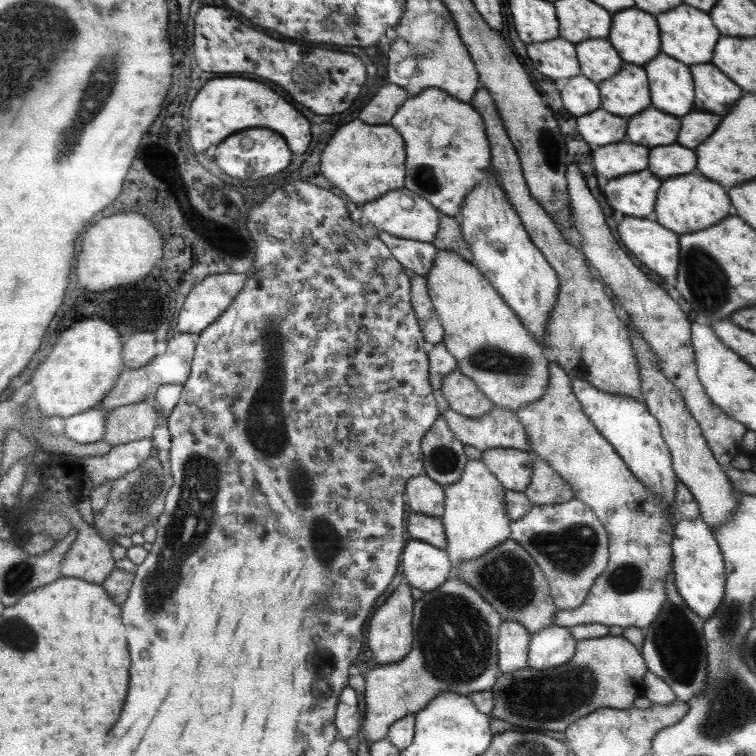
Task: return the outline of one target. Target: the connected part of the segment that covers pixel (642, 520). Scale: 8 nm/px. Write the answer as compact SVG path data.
M554 358L550 359L551 374L550 374L550 383L548 383L547 390L544 395L542 395L538 400L534 402L525 404L521 406L520 409L516 409L516 416L519 417L519 420L522 421L524 429L527 430L528 441L531 442L531 447L529 448L537 458L546 460L564 480L567 481L571 488L574 490L575 498L578 500L584 501L584 504L588 505L588 508L592 509L592 512L596 513L596 516L602 521L604 528L610 533L610 555L608 559L608 564L605 566L606 570L600 574L599 578L595 581L594 586L591 588L590 594L587 596L587 600L583 603L583 606L572 610L558 610L556 612L555 624L564 628L572 628L576 625L585 625L585 624L603 624L604 626L621 626L626 628L629 626L635 626L644 630L648 625L652 624L656 618L658 618L659 612L663 608L663 604L667 600L667 591L666 591L666 582L668 580L668 574L673 572L671 568L672 559L674 558L673 548L671 547L672 539L674 538L674 526L671 526L671 523L668 519L668 513L664 509L662 502L653 495L646 487L642 484L638 477L634 475L630 468L628 468L627 463L623 460L623 457L615 451L615 447L611 442L607 441L607 438L599 433L599 430L595 428L595 424L592 422L591 417L584 412L584 408L581 405L580 400L577 399L576 392L573 391L573 382L572 378L568 376L567 372L564 372L558 362Z

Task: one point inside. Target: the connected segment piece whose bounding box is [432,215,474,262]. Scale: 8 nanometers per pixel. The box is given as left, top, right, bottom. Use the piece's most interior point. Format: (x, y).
(450, 238)

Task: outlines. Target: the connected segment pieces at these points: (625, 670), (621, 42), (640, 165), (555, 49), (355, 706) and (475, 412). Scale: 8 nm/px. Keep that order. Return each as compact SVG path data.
M608 635L600 638L579 640L575 648L575 655L568 662L547 668L534 670L528 666L514 673L501 673L496 684L491 688L494 693L495 705L490 717L504 719L510 724L515 724L518 730L543 732L554 730L565 731L575 720L590 715L599 708L617 708L628 710L634 707L634 700L644 694L646 687L647 663L642 651L627 637L622 635Z
M636 8L615 14L616 20L613 20L607 39L624 61L644 67L661 53L656 18Z
M624 142L610 144L608 148L594 150L593 162L597 176L612 180L648 168L648 148Z
M562 37L526 45L527 53L536 70L553 81L572 79L582 73L577 46Z
M348 685L339 699L339 714L335 719L340 736L345 741L352 736L357 736L361 731L362 712L363 697Z
M452 372L444 377L441 393L449 408L468 418L480 418L495 410L495 404L469 376Z

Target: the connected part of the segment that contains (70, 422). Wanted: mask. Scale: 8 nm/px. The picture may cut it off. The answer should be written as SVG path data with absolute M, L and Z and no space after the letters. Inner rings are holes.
M91 408L90 411L65 418L65 434L69 440L78 444L93 444L102 441L106 432L108 412Z

